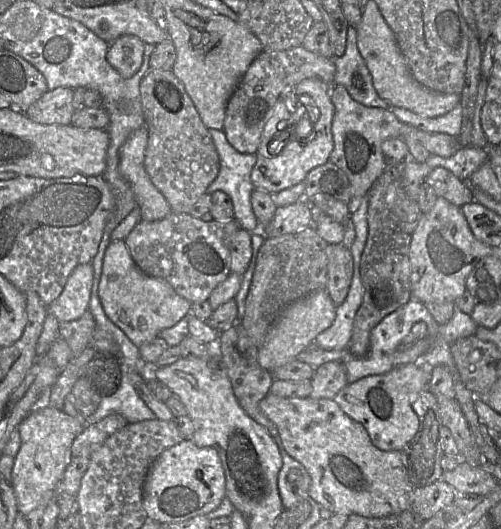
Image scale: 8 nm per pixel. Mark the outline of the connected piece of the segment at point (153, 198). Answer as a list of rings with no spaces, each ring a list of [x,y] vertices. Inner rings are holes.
[[[144,126],[135,130],[120,150],[119,168],[135,195],[141,221],[150,222],[167,217],[172,210],[145,170],[147,143],[147,128]]]

